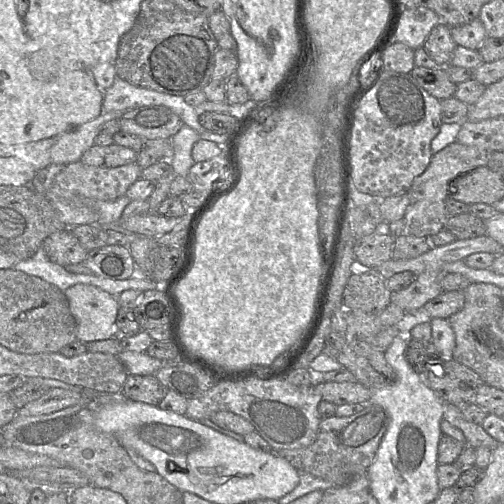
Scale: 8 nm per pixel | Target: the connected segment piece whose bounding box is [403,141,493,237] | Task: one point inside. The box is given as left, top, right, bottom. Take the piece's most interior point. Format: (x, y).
(426, 215)

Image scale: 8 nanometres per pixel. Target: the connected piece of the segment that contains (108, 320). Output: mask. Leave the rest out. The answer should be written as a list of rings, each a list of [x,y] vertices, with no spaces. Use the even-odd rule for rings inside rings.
[[[76,284],[64,291],[77,323],[77,340],[82,343],[113,337],[119,309],[115,296],[88,284]]]

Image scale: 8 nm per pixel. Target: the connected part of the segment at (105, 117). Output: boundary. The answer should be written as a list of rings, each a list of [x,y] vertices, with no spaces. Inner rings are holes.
[[[127,110],[101,112],[93,120],[58,135],[50,148],[50,161],[68,165],[80,161],[82,155],[94,144],[101,126],[112,119],[119,119]]]

